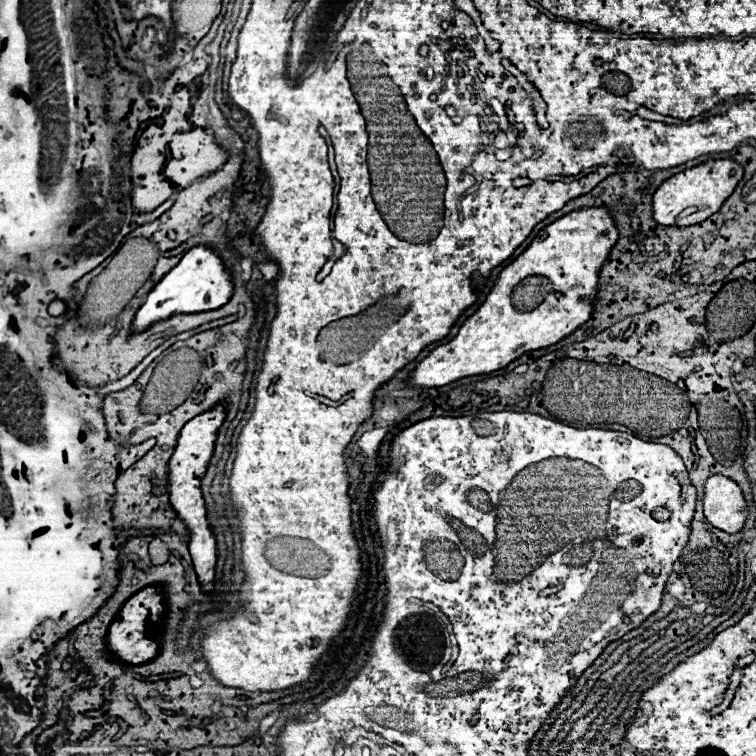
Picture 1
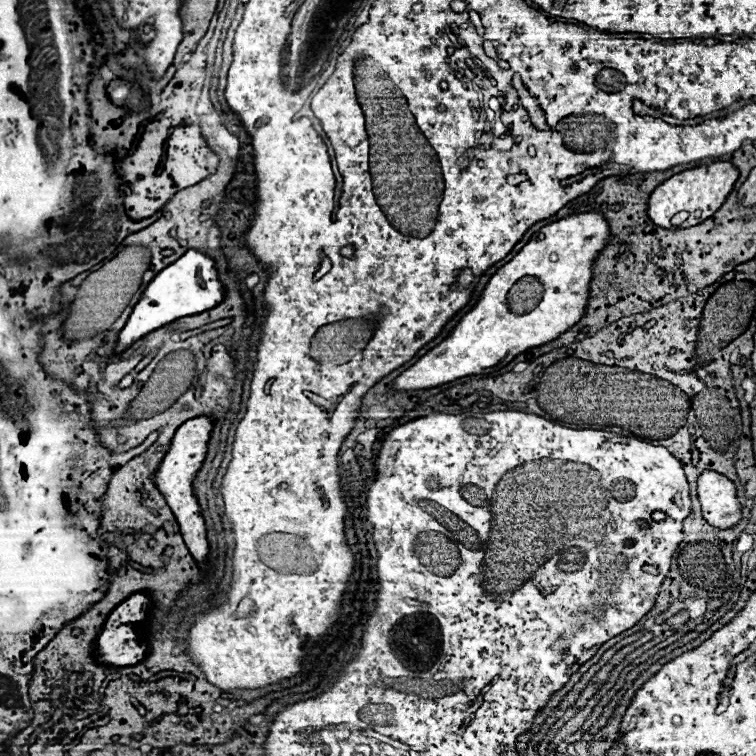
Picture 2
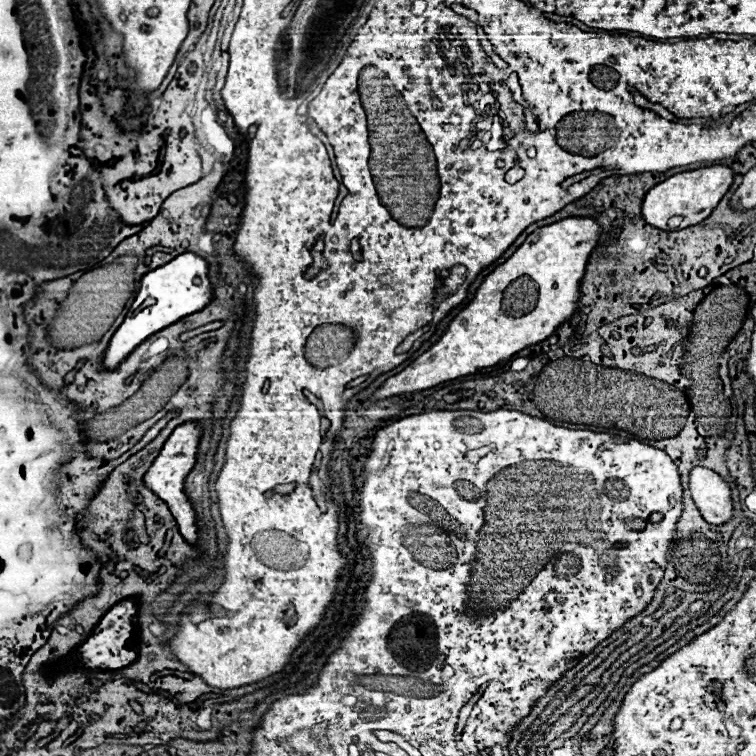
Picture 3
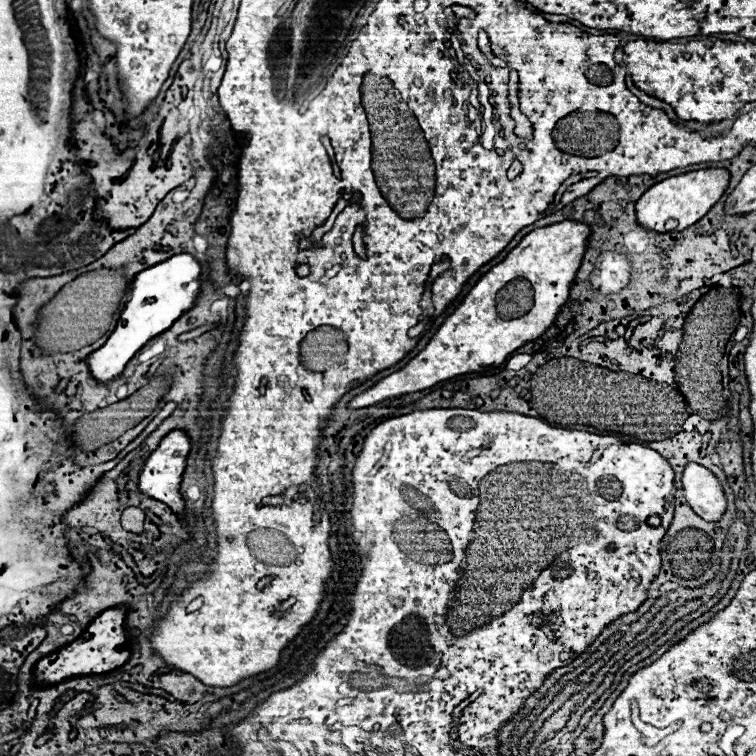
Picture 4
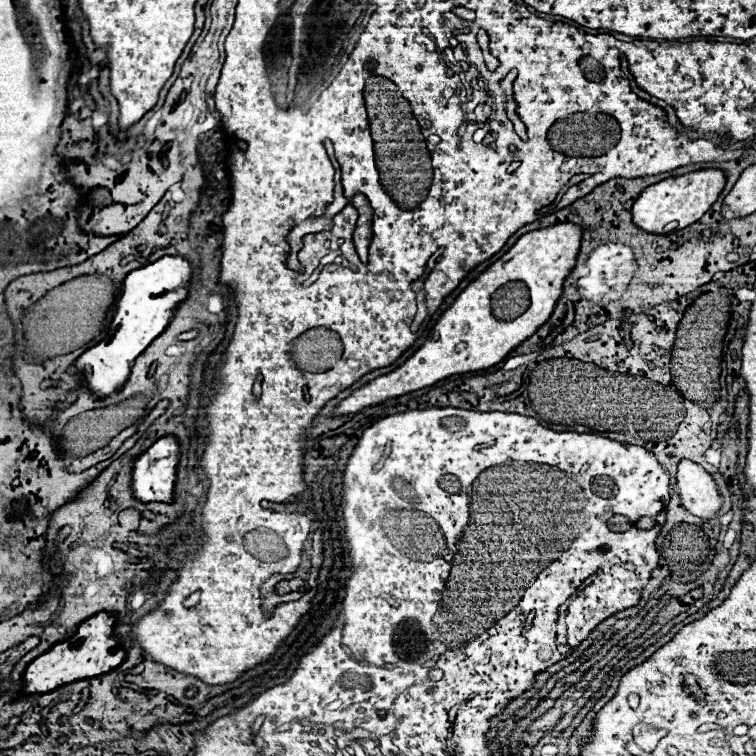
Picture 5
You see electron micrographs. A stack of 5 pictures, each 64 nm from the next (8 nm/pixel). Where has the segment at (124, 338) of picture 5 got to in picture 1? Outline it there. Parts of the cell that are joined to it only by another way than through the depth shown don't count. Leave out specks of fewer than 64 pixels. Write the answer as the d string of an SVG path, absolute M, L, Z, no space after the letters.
M210 244L194 246L190 252L184 254L180 264L176 268L172 268L156 284L156 288L148 294L148 298L136 312L134 330L142 332L150 324L154 324L158 320L166 320L172 314L196 314L196 312L208 312L208 310L222 308L232 298L232 290L234 290L232 274L226 270L224 260L218 256L214 246L210 246Z

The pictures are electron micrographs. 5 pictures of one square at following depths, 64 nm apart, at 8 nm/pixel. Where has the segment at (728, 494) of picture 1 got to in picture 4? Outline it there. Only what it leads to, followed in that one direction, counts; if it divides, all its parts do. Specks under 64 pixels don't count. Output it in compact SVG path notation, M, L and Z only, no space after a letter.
M688 464L682 474L682 490L684 498L692 506L692 510L704 518L706 522L718 522L726 508L726 494L720 480L700 464Z

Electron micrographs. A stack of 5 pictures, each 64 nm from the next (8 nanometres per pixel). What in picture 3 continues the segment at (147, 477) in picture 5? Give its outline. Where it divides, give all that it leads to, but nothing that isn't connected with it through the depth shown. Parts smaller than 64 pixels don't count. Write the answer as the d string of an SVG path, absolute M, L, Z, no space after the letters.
M186 422L186 424L180 424L172 436L166 440L164 448L160 450L156 462L152 464L152 468L148 470L148 474L144 476L144 484L148 488L152 488L152 492L156 492L156 496L160 496L170 512L174 514L178 526L180 526L180 534L184 536L184 540L190 544L190 546L198 546L198 526L196 526L196 514L194 514L194 508L186 496L186 476L190 474L190 470L194 468L196 464L196 454L198 454L198 444L200 444L200 438L202 438L202 428L198 422Z

